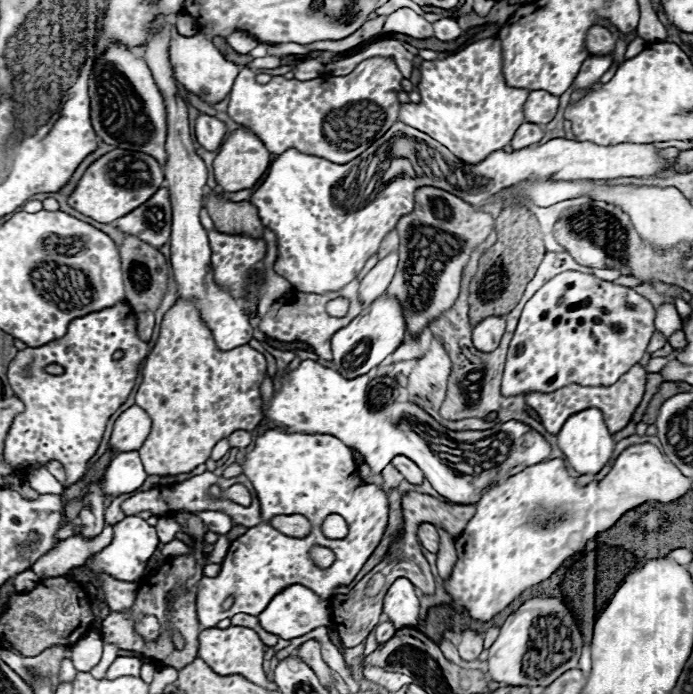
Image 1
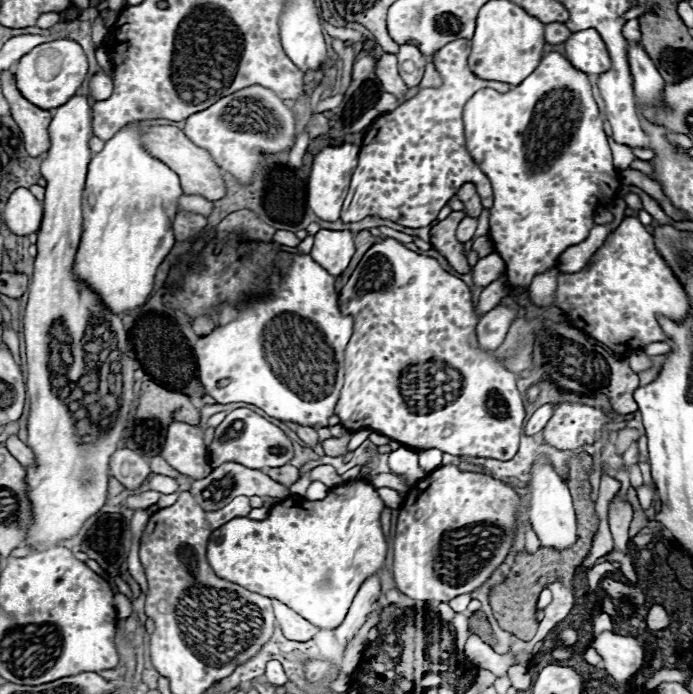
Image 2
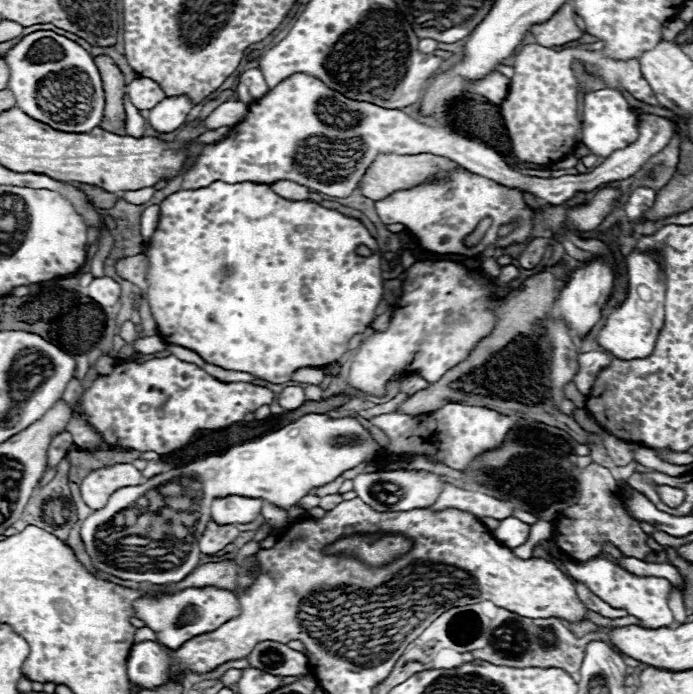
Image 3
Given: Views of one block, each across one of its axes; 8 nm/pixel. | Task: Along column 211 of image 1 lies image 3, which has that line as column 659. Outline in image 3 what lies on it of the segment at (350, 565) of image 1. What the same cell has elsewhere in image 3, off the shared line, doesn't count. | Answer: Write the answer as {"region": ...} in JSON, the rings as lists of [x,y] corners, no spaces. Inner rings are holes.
{"region":[[[598,556],[588,562],[578,562],[578,564],[564,562],[564,566],[566,566],[568,574],[574,580],[584,582],[590,588],[590,592],[594,592],[594,596],[598,596],[600,600],[604,600],[612,608],[626,610],[628,616],[638,618],[642,628],[662,628],[662,626],[668,626],[674,622],[672,610],[668,608],[668,596],[670,596],[672,584],[666,578],[630,574],[624,568],[620,568],[616,562],[612,562],[604,556]]]}

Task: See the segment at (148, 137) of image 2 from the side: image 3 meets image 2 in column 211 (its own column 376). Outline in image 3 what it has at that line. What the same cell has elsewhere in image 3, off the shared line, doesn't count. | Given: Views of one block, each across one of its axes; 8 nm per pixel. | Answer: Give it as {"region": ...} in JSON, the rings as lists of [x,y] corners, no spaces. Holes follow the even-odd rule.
{"region":[[[382,154],[382,156],[376,156],[374,164],[370,164],[370,168],[366,170],[366,176],[360,180],[360,190],[362,190],[362,196],[370,198],[370,200],[382,200],[384,196],[388,196],[390,192],[396,192],[400,188],[412,188],[416,184],[420,184],[422,180],[426,180],[428,176],[440,172],[440,170],[448,170],[448,168],[454,168],[458,164],[454,164],[452,160],[446,160],[442,156],[434,156],[434,154]]]}

